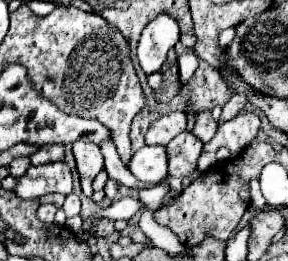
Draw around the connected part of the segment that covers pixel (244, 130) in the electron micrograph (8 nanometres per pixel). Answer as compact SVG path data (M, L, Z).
M241 112L233 120L221 124L213 140L203 146L203 152L197 162L199 170L205 172L215 164L215 152L221 146L227 146L231 154L241 154L255 140L259 128L261 128L261 118L255 112Z

